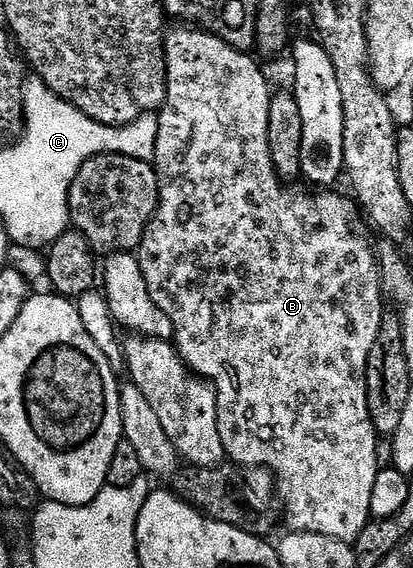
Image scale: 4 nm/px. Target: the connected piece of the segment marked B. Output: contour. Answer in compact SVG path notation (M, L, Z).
M185 27L189 29L177 29L168 34L165 39L165 75L167 78L167 100L160 110L157 121L157 146L153 149L151 164L157 171L157 212L154 213L152 221L145 228L145 234L140 245L135 250L135 256L142 267L143 279L147 283L147 291L150 292L154 303L170 317L175 334L175 348L180 353L185 364L197 374L198 377L205 378L212 384L213 390L217 392L217 422L219 423L219 439L223 439L225 456L231 462L234 461L242 467L265 466L276 476L276 484L279 486L279 493L285 496L285 521L289 524L288 528L296 533L319 533L334 537L340 541L356 542L358 535L363 531L363 527L371 520L371 491L375 488L375 475L379 468L377 462L377 441L379 434L369 421L369 408L367 407L367 383L365 382L365 371L369 366L369 356L371 347L381 330L383 312L381 313L381 301L383 302L383 290L381 288L381 275L377 272L375 253L359 234L353 230L353 225L349 222L349 205L340 197L337 191L321 191L318 197L312 197L309 193L300 193L297 187L286 187L277 175L277 169L273 166L271 151L269 150L269 140L267 139L267 115L269 114L269 98L271 88L269 81L265 78L265 73L249 58L248 52L231 47L223 38L217 34L208 32L200 27Z

